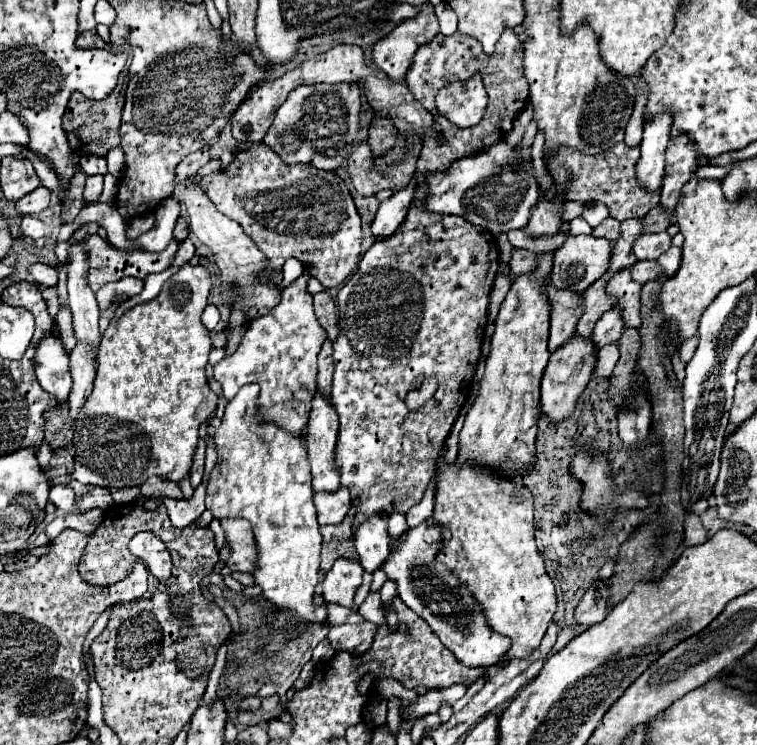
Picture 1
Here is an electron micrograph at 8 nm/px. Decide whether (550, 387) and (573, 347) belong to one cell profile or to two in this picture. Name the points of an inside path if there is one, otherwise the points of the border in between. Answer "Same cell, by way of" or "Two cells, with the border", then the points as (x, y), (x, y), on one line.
Same cell, by way of (546, 379), (573, 359)

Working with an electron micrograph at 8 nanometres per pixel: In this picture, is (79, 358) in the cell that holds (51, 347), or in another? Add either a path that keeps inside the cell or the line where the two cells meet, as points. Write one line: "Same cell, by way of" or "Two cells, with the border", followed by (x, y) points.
Two cells, with the border (67, 402), (73, 383), (69, 368), (69, 352)

